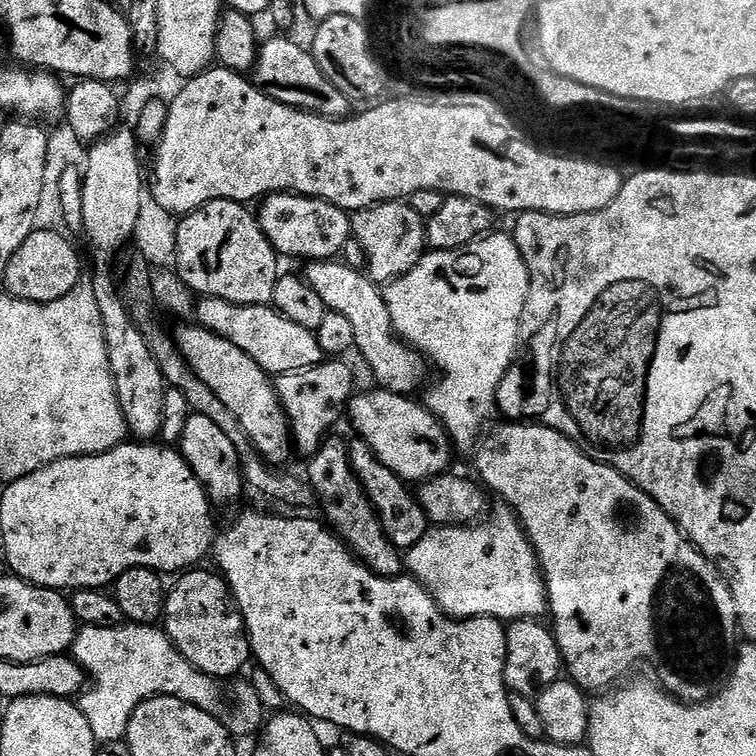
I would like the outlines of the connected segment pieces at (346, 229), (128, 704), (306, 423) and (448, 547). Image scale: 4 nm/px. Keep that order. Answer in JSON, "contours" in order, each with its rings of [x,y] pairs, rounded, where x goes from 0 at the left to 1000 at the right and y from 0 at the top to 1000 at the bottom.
{"contours":[[[[364,254],[360,259],[348,261],[344,272],[344,303],[372,340],[388,339],[401,347],[437,344],[448,340],[458,320],[466,316],[464,284],[430,265],[393,259],[384,254]]],[[[173,823],[156,825],[147,831],[136,831],[135,828],[107,829],[102,835],[101,845],[95,849],[93,862],[107,884],[111,885],[115,898],[119,901],[119,909],[104,922],[103,934],[114,950],[114,955],[119,955],[119,966],[126,971],[134,985],[147,984],[168,975],[169,956],[177,944],[177,939],[188,927],[202,926],[206,921],[235,923],[262,939],[276,942],[287,952],[299,955],[302,972],[308,976],[333,972],[333,975],[337,975],[352,956],[349,926],[344,922],[343,913],[331,901],[313,898],[307,902],[313,902],[313,905],[307,905],[302,910],[303,918],[307,919],[307,927],[302,931],[300,923],[296,922],[296,910],[291,906],[295,903],[287,896],[267,892],[267,886],[258,884],[233,858],[230,849],[216,829]]],[[[430,479],[405,487],[401,492],[380,492],[364,499],[365,520],[370,536],[381,550],[381,562],[386,566],[389,593],[402,606],[423,594],[434,571],[456,549],[458,541],[468,522],[466,515],[466,492],[455,479]]],[[[661,669],[661,673],[653,677],[644,685],[618,696],[573,697],[558,712],[558,717],[538,726],[538,755],[573,788],[577,800],[595,816],[651,815],[663,823],[718,816],[725,810],[725,776],[720,772],[714,739],[704,726],[704,718],[693,705],[688,689],[683,687],[681,677],[667,669]]]]}

